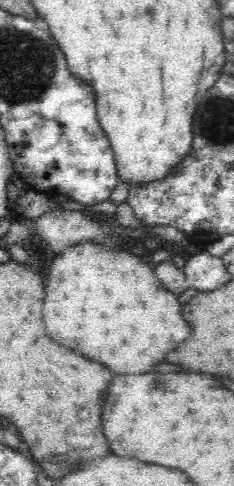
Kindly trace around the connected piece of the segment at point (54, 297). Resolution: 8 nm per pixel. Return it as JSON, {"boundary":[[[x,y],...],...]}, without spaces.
{"boundary":[[[80,241],[55,254],[50,266],[43,317],[49,335],[57,337],[63,345],[89,353],[89,357],[105,363],[117,373],[147,373],[153,361],[159,361],[175,345],[185,341],[189,327],[179,315],[177,299],[157,281],[154,266],[143,263],[128,246],[119,248],[113,244]]]}

